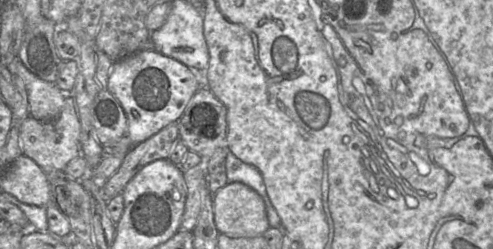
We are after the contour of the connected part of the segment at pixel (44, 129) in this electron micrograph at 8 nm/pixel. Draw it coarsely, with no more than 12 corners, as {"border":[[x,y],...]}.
{"border":[[71,96],[56,119],[30,116],[18,131],[22,155],[45,173],[80,155]]}

